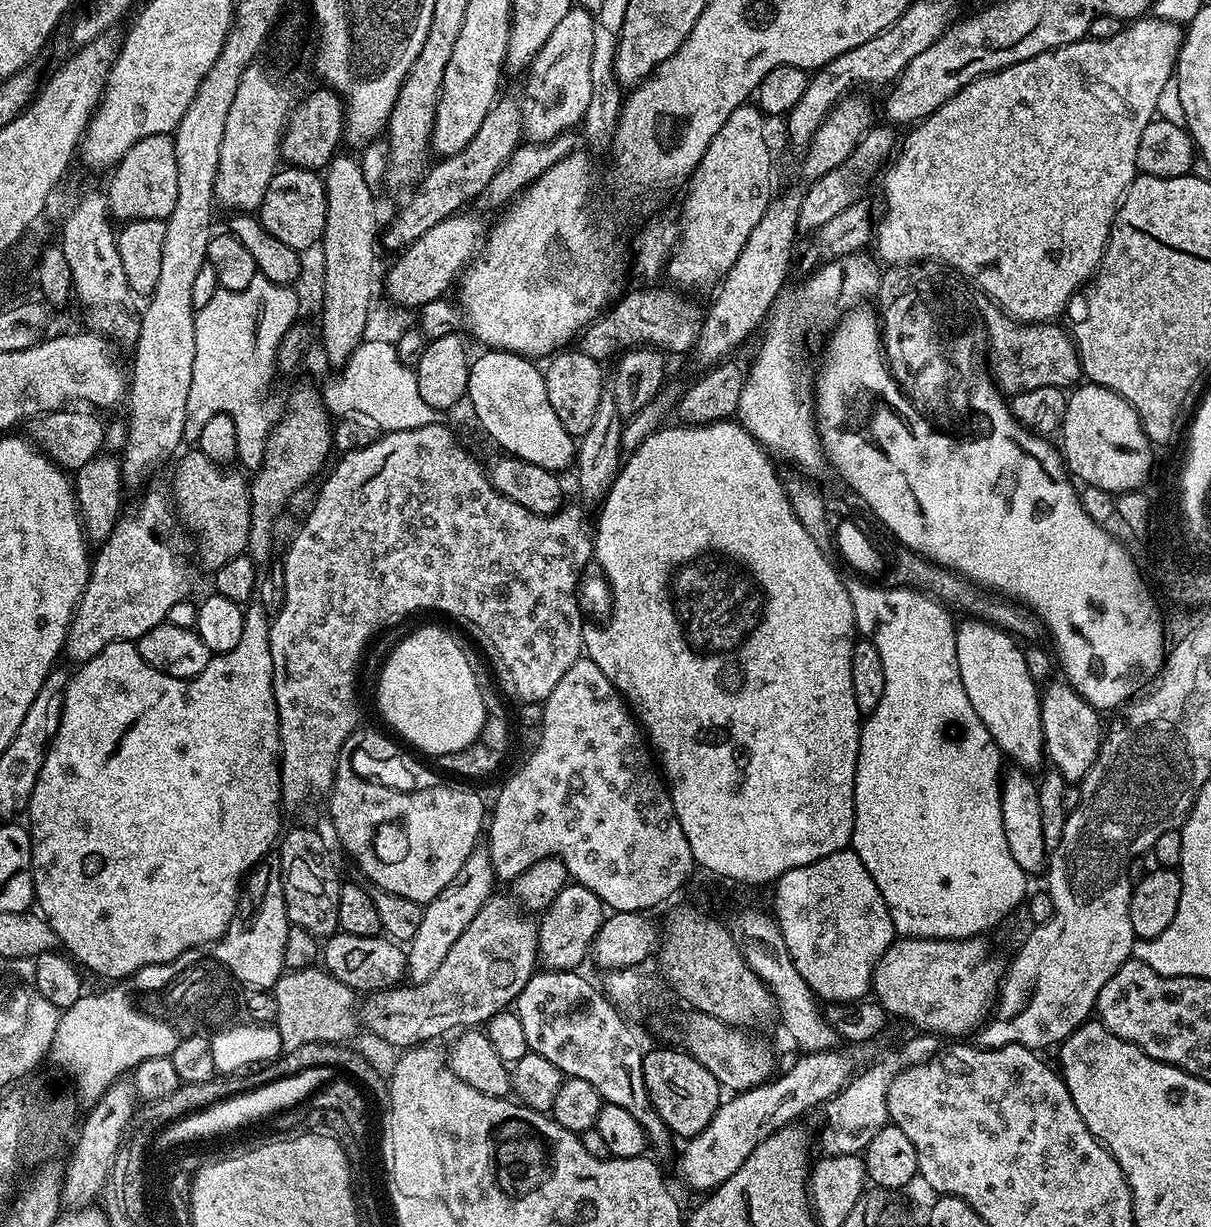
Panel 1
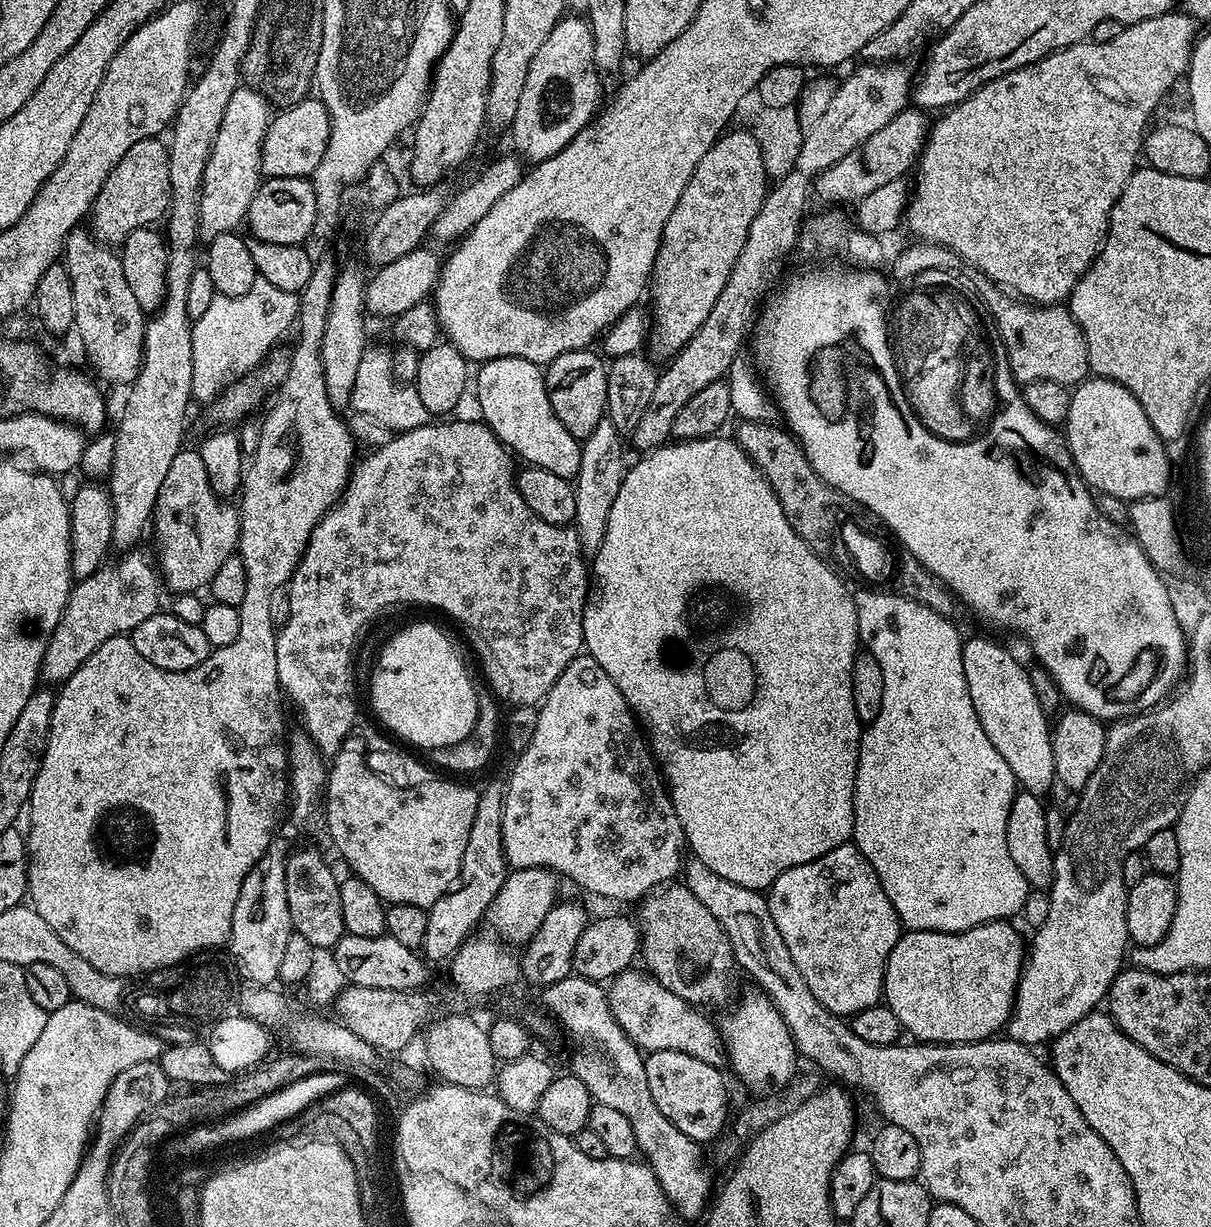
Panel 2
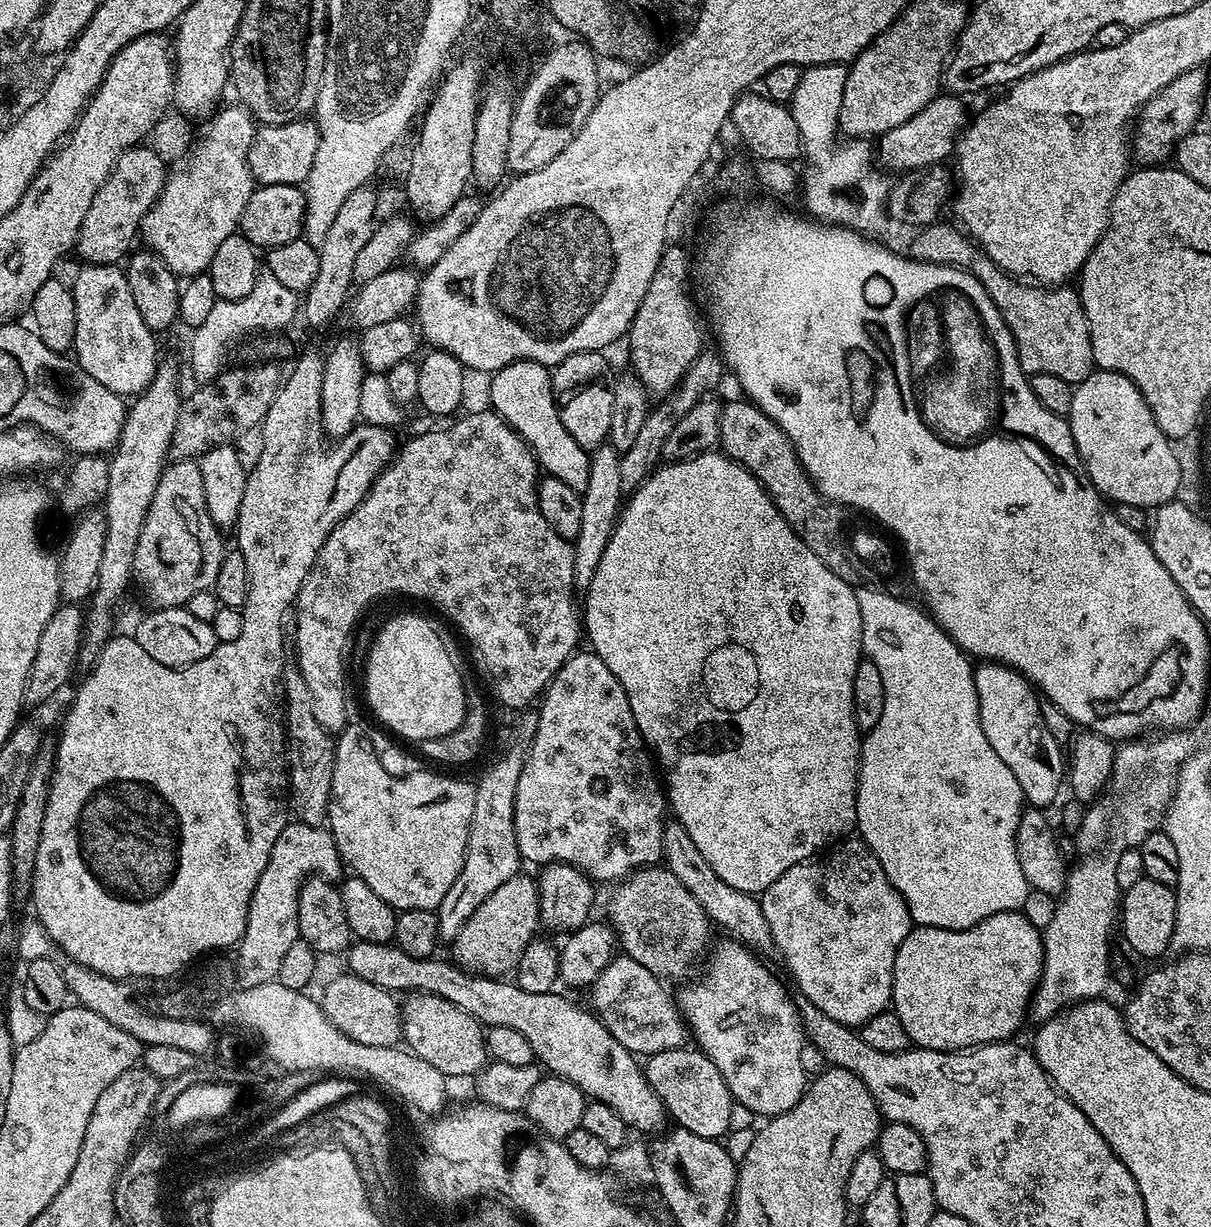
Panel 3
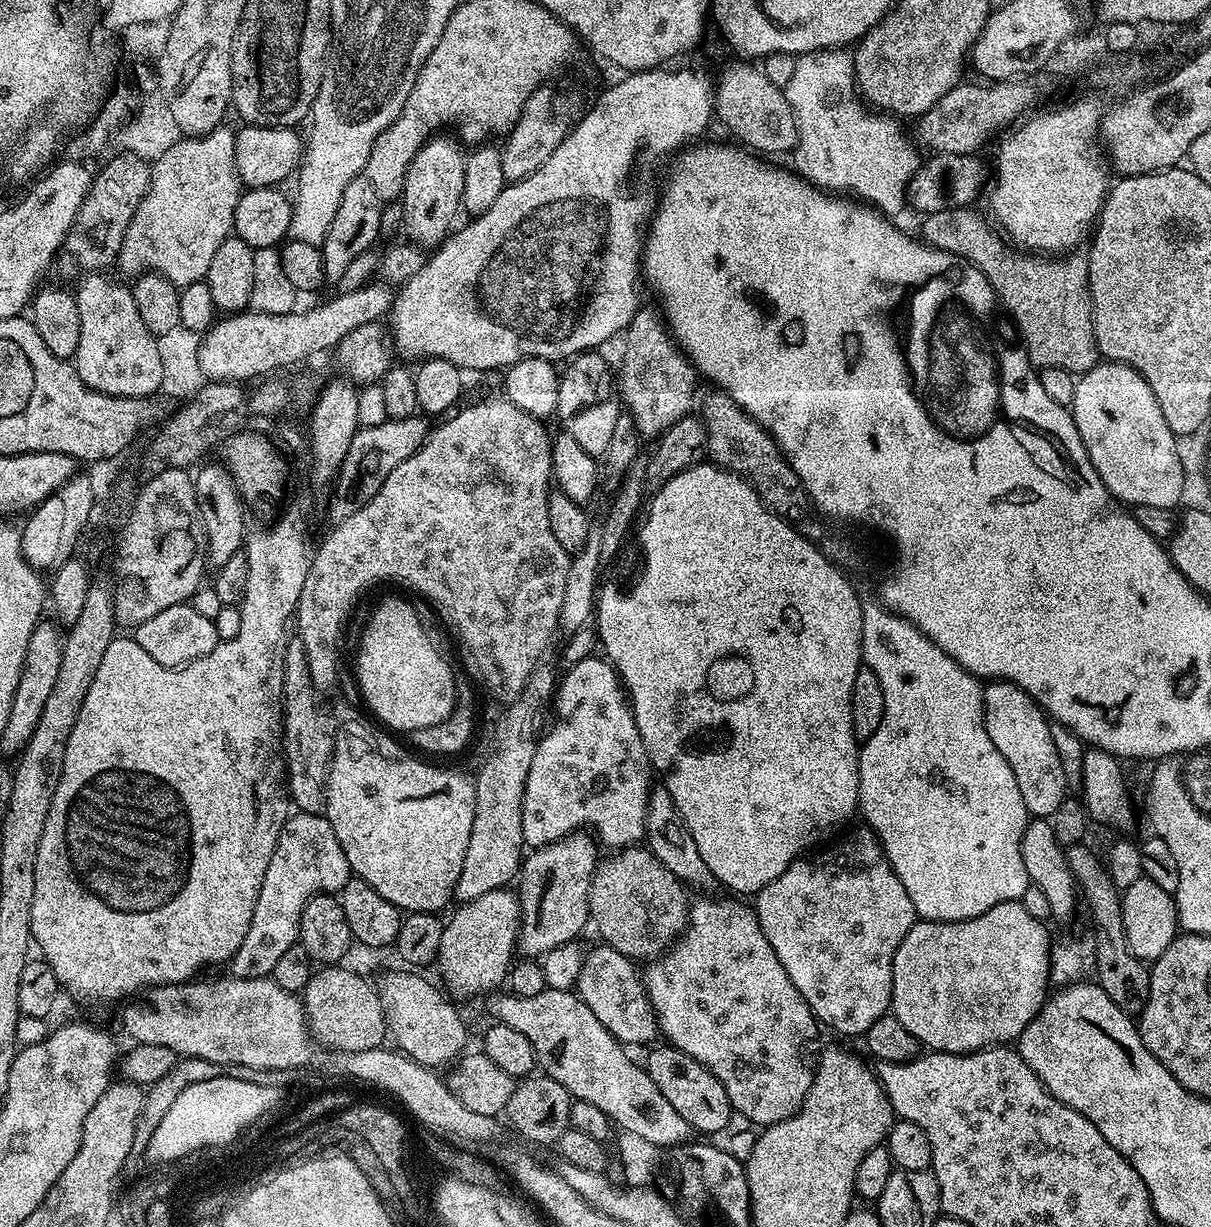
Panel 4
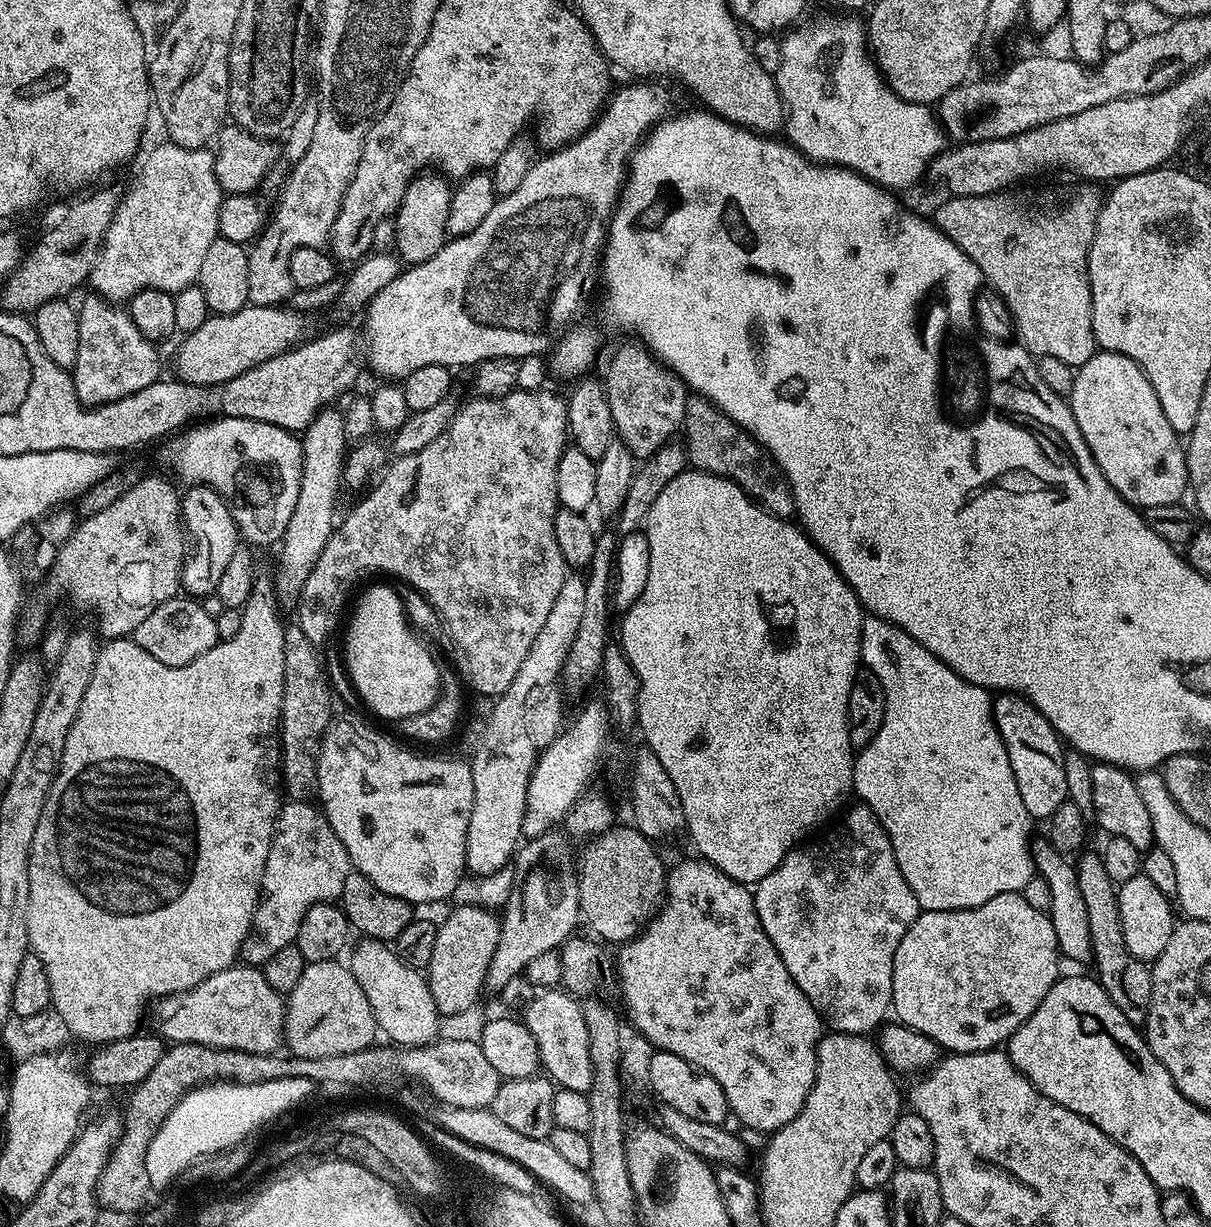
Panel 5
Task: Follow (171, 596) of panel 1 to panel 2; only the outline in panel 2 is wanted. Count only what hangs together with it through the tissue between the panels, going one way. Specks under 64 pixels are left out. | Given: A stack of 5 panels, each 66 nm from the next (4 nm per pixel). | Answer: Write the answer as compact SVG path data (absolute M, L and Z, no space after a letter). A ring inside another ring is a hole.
M138 550L125 551L121 555L124 556L121 560L116 560L113 564L111 562L105 563L89 577L73 583L72 592L66 602L66 610L62 614L54 634L48 640L46 654L42 658L40 674L45 681L49 680L49 685L63 685L64 681L74 674L74 670L78 670L78 666L82 666L82 662L86 662L86 658L90 658L90 654L94 654L94 650L98 650L98 646L102 646L102 642L115 636L131 634L138 626L142 626L142 622L146 622L146 618L161 611L162 577L153 557L151 560L146 553L136 551Z

